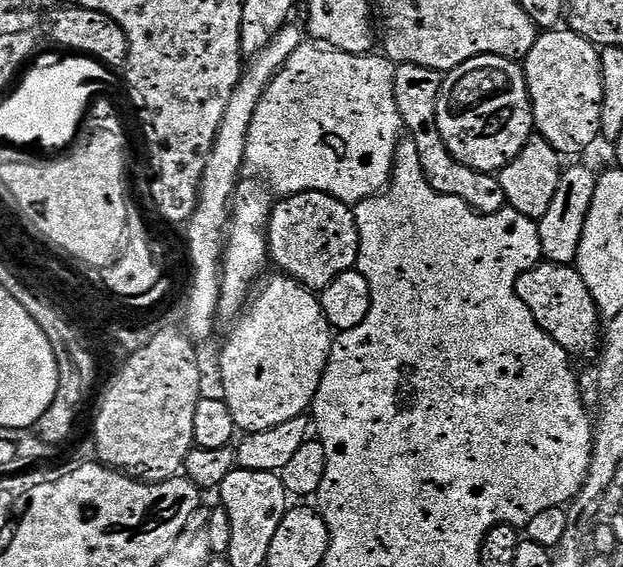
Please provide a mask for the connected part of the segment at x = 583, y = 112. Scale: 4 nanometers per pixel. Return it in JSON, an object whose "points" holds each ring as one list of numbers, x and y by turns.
{"points":[[558,27,542,32,535,47,523,58,525,82,529,84,529,98,533,104,533,124,536,132,551,143,562,155,581,153,601,131,601,108,603,107,603,75,601,54,598,46,583,39,568,27]]}

